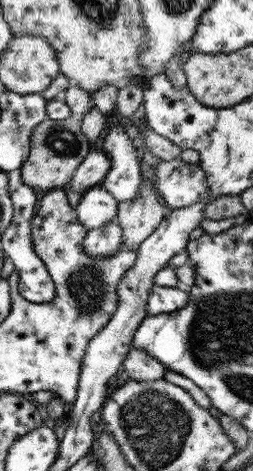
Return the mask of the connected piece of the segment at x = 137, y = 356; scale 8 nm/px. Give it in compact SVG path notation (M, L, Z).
M130 347L125 360L122 362L130 380L139 382L155 382L155 380L165 379L166 366L161 364L153 356L149 356L143 350L135 350Z

